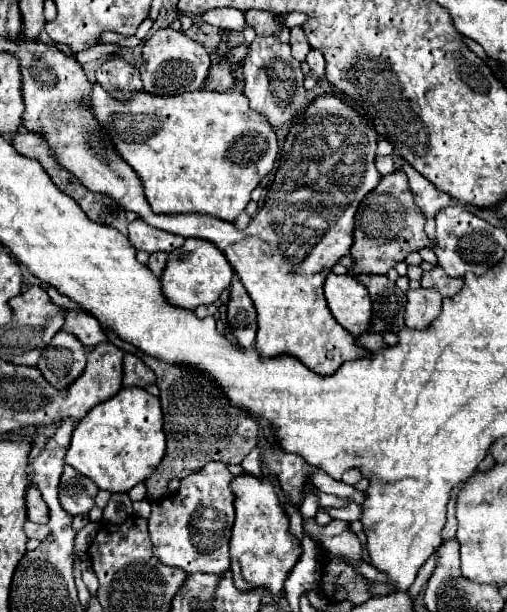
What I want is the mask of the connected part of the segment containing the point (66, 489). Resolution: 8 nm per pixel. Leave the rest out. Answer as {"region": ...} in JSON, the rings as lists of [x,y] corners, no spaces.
{"region":[[[69,465],[63,467],[63,475],[59,483],[59,501],[69,515],[89,513],[89,509],[95,505],[97,491],[99,489],[91,479],[87,479]]]}

